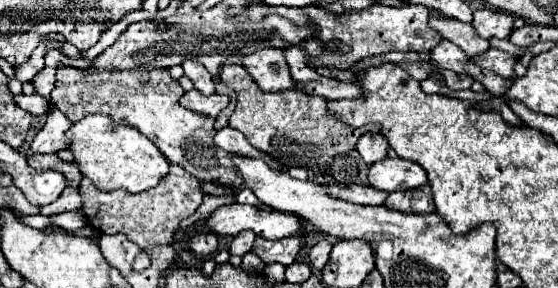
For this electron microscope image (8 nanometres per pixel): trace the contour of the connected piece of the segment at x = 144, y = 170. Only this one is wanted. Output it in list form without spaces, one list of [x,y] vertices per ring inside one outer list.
[[[87,115],[79,123],[71,125],[67,137],[71,139],[69,151],[73,153],[81,175],[89,177],[101,191],[123,187],[129,193],[141,193],[155,187],[169,173],[169,161],[143,133],[129,125],[117,125],[107,115]]]

